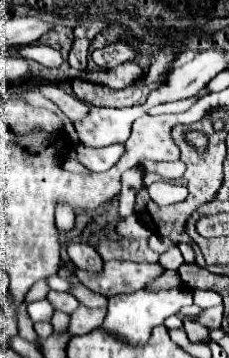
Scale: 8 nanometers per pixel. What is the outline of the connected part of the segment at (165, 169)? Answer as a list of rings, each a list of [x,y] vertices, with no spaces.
[[[146,160],[146,162],[140,162],[142,168],[146,172],[156,172],[160,174],[162,178],[168,178],[168,180],[178,180],[184,172],[186,172],[186,164],[182,160],[176,160],[176,162],[152,162],[152,160]]]

